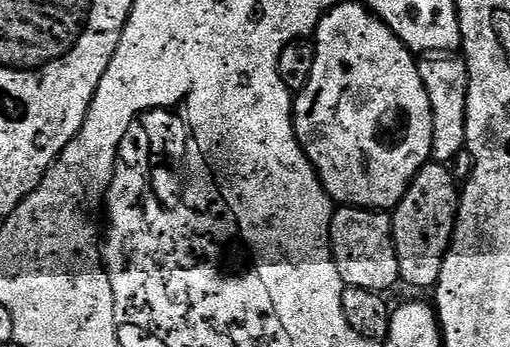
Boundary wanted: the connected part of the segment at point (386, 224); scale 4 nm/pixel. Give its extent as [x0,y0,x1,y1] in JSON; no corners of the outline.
[331,206,400,293]

